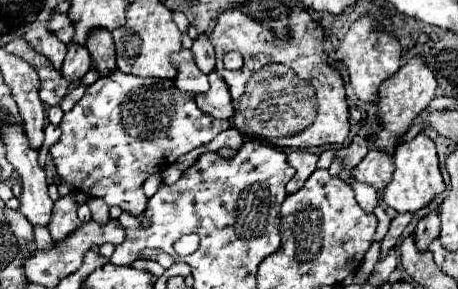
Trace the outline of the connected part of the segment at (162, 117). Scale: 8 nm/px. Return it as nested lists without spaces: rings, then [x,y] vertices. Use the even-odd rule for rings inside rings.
[[[112,70],[110,74],[98,78],[92,86],[88,86],[88,90],[84,92],[84,96],[74,104],[74,108],[72,108],[70,112],[64,112],[64,118],[62,118],[62,122],[60,122],[62,136],[60,136],[60,140],[50,148],[50,154],[52,154],[52,158],[54,158],[54,164],[56,164],[58,174],[70,184],[72,190],[80,190],[80,192],[86,194],[86,196],[100,196],[100,198],[106,200],[108,206],[120,206],[122,210],[126,210],[126,212],[138,216],[140,212],[144,212],[146,202],[148,202],[148,198],[146,198],[144,192],[142,192],[142,184],[144,184],[144,180],[146,180],[150,174],[162,172],[164,168],[168,168],[170,164],[174,164],[180,156],[184,156],[186,152],[190,152],[190,150],[196,148],[196,146],[202,146],[202,144],[214,140],[220,132],[228,130],[228,128],[230,128],[230,122],[228,122],[228,120],[216,120],[216,118],[210,118],[208,114],[202,114],[202,110],[198,110],[194,98],[188,98],[184,92],[180,92],[180,90],[172,84],[172,80],[162,80],[160,84],[156,84],[156,82],[152,84],[152,78],[146,80],[146,78],[138,78],[138,76],[134,76],[134,74],[122,74],[120,70]]]

